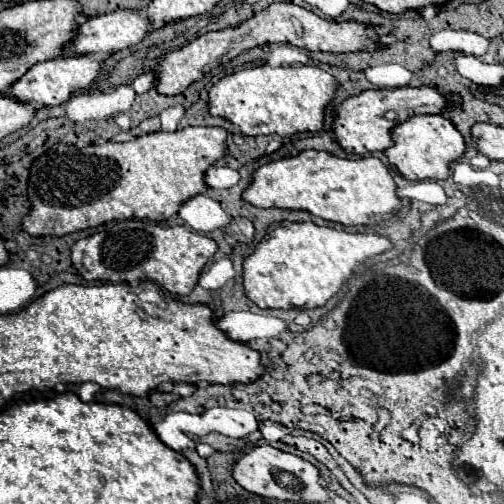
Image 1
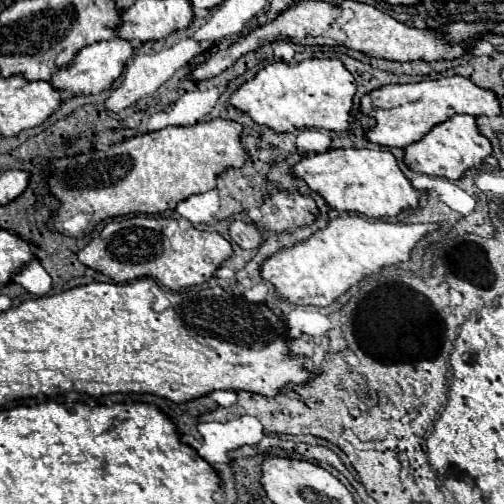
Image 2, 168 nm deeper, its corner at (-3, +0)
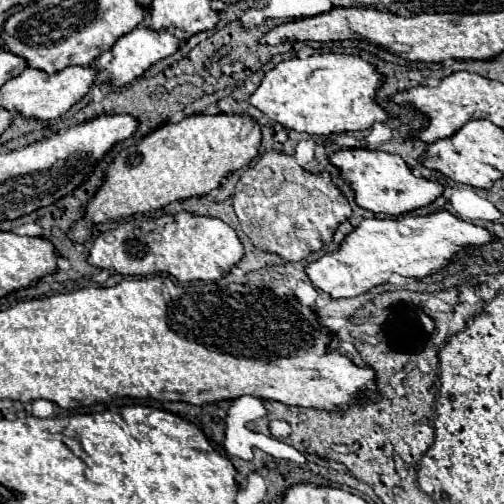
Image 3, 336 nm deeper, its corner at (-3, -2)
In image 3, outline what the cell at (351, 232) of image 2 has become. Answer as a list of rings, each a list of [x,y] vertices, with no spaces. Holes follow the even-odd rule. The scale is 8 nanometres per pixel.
[[[448,210],[428,216],[400,216],[400,218],[368,218],[350,232],[338,250],[322,256],[306,266],[312,284],[332,298],[350,298],[384,284],[392,274],[426,278],[450,264],[462,248],[480,248],[496,240],[486,228],[460,220]]]

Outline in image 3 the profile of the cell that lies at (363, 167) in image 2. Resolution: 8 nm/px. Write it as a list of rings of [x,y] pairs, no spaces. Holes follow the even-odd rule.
[[[346,148],[346,150],[334,152],[330,156],[330,162],[342,170],[344,180],[356,192],[358,206],[372,210],[376,214],[400,216],[400,214],[418,210],[422,206],[428,206],[444,192],[444,186],[440,182],[414,176],[408,164],[398,154],[388,154],[380,150],[364,150],[364,148]]]

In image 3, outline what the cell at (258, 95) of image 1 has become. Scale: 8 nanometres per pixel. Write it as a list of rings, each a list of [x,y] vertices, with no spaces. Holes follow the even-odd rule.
[[[318,54],[310,58],[290,58],[266,72],[250,104],[266,112],[284,128],[328,136],[368,130],[376,122],[386,122],[390,114],[376,102],[376,92],[384,76],[358,54]]]

